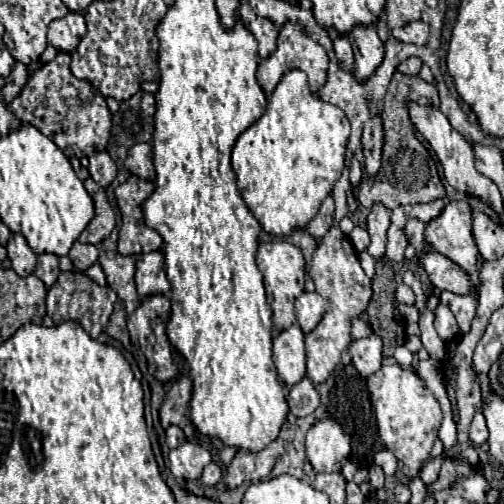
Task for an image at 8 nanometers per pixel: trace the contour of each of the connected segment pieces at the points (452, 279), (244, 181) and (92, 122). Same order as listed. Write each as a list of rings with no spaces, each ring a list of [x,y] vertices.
[[[426,252],[420,256],[420,264],[424,266],[430,282],[440,292],[450,290],[456,294],[466,294],[472,288],[472,282],[468,280],[466,272],[454,264],[450,258],[438,254],[438,252]]]
[[[290,70],[282,76],[270,96],[266,112],[236,140],[232,150],[232,168],[236,172],[238,190],[246,206],[268,234],[288,236],[296,228],[306,228],[306,224],[316,216],[322,200],[332,192],[334,182],[344,170],[348,136],[350,122],[344,110],[314,96],[302,70]]]
[[[60,52],[52,62],[40,66],[24,86],[24,90],[10,102],[10,110],[16,114],[18,120],[32,124],[38,128],[44,136],[48,136],[62,152],[66,158],[88,158],[94,152],[102,152],[108,146],[110,140],[110,110],[106,106],[106,100],[102,94],[96,94],[92,90],[90,82],[78,80],[70,72],[70,54]]]

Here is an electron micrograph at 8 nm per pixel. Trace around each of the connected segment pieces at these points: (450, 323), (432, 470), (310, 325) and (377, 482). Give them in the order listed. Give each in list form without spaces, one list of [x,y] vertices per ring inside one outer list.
[[[438,304],[438,308],[434,310],[434,316],[436,316],[436,320],[434,320],[434,328],[436,328],[436,332],[440,334],[440,338],[442,340],[452,340],[452,338],[456,338],[456,334],[460,332],[458,330],[458,324],[456,324],[456,318],[454,318],[454,314],[452,314],[452,310],[446,306],[446,304]]]
[[[438,456],[438,458],[434,458],[434,460],[428,460],[428,462],[422,466],[422,470],[420,470],[418,476],[420,476],[426,484],[432,482],[432,480],[436,480],[436,474],[438,474],[438,468],[440,468],[442,458],[444,458],[444,456]]]
[[[304,292],[296,298],[296,318],[304,334],[312,332],[326,312],[326,302],[316,292]]]
[[[374,464],[374,466],[368,468],[368,482],[370,482],[370,486],[376,488],[376,490],[380,490],[380,488],[384,486],[384,472],[382,472],[380,466]]]

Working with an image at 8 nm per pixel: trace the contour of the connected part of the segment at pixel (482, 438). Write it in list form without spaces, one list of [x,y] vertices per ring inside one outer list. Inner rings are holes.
[[[476,412],[474,420],[470,424],[470,440],[474,446],[480,446],[486,442],[486,438],[488,438],[488,428],[486,428],[484,416],[482,416],[482,412]]]

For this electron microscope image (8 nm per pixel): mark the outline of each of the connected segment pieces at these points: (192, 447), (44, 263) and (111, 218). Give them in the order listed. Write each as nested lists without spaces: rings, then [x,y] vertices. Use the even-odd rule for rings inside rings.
[[[184,442],[182,446],[170,450],[168,458],[170,458],[170,472],[178,480],[186,482],[198,480],[204,466],[212,462],[212,454],[206,448],[192,442]]]
[[[40,254],[38,256],[38,264],[36,264],[36,270],[34,274],[46,284],[46,288],[50,288],[58,274],[60,274],[60,268],[58,268],[58,258],[54,254]]]
[[[88,178],[84,182],[88,194],[94,200],[94,208],[96,208],[96,216],[94,220],[86,226],[86,230],[80,234],[80,242],[82,244],[100,244],[104,238],[110,236],[114,224],[116,224],[116,214],[106,198],[106,192],[102,186],[96,186],[96,182],[92,182],[92,178]]]

